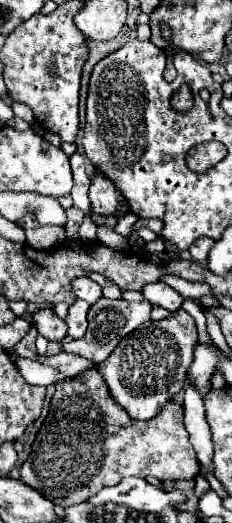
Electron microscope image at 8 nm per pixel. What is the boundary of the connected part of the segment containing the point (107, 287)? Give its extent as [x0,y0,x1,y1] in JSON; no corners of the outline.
[90,274,122,300]

